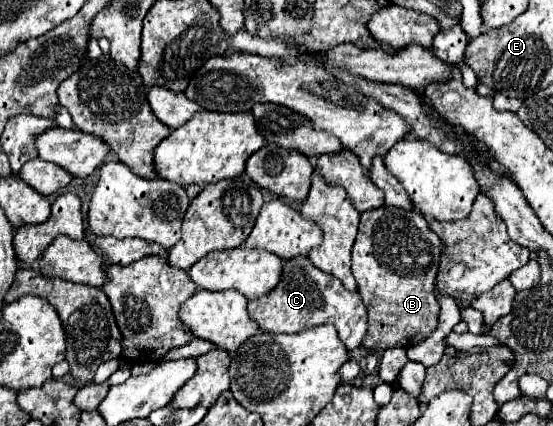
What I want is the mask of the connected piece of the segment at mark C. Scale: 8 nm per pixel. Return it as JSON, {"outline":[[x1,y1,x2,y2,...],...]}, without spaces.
{"outline":[[307,256,285,260,281,280,275,290,267,292,261,298,249,300,247,308,251,320,255,320,265,332,291,334,321,324,333,324,347,350,361,346,361,340,367,334,367,308,359,292,347,292,335,276,329,276,327,272,315,268]]}

